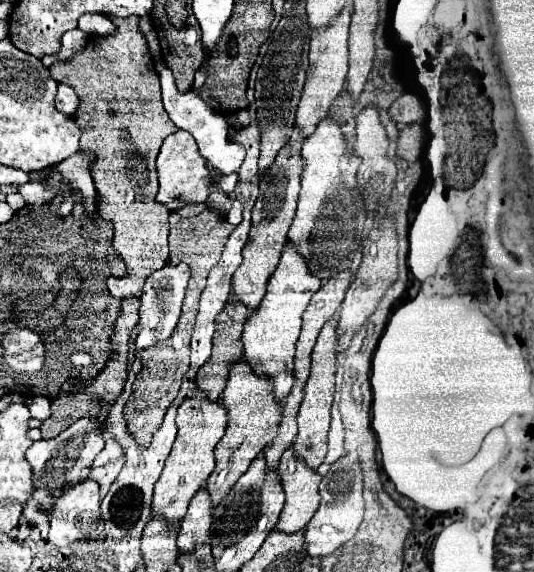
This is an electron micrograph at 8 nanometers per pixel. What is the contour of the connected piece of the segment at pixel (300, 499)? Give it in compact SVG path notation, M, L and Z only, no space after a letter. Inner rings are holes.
M291 448L283 452L277 472L285 492L285 504L275 524L275 530L285 534L297 534L305 528L305 524L319 506L321 476L305 466L305 462L297 460Z

